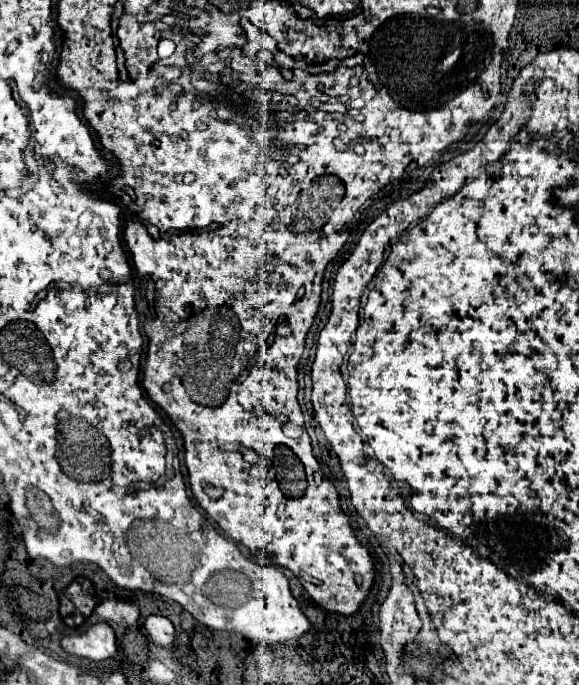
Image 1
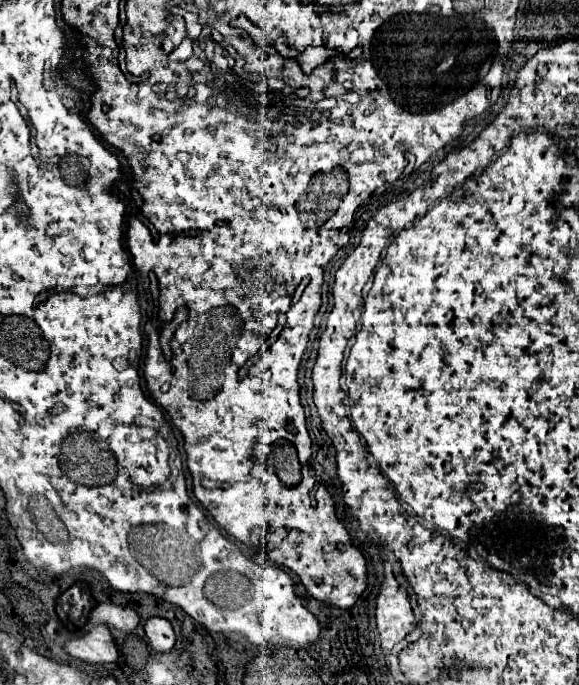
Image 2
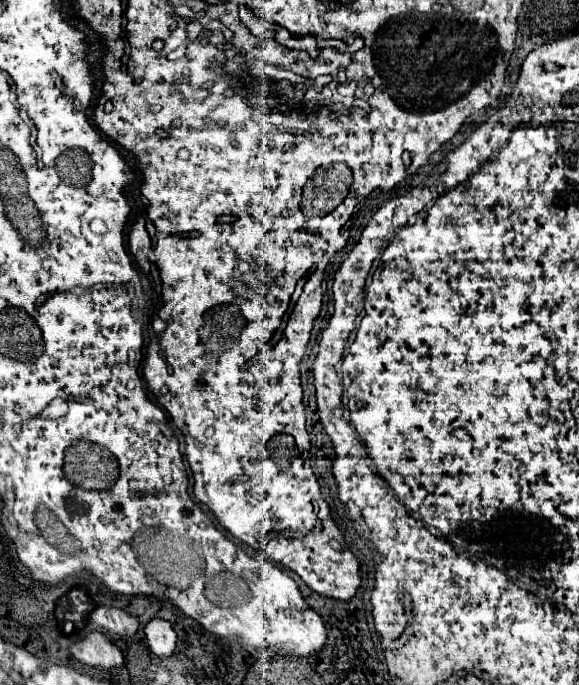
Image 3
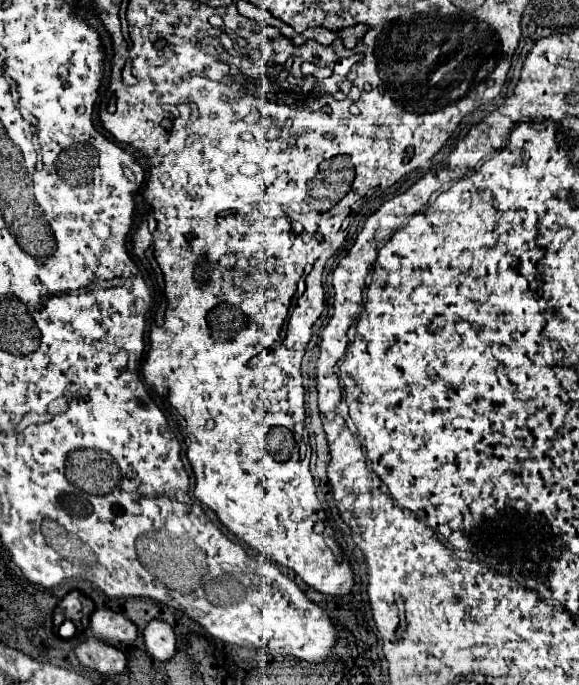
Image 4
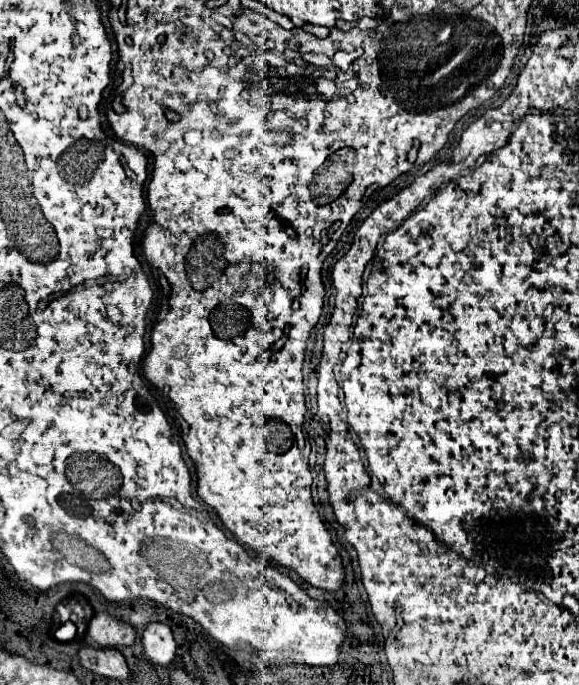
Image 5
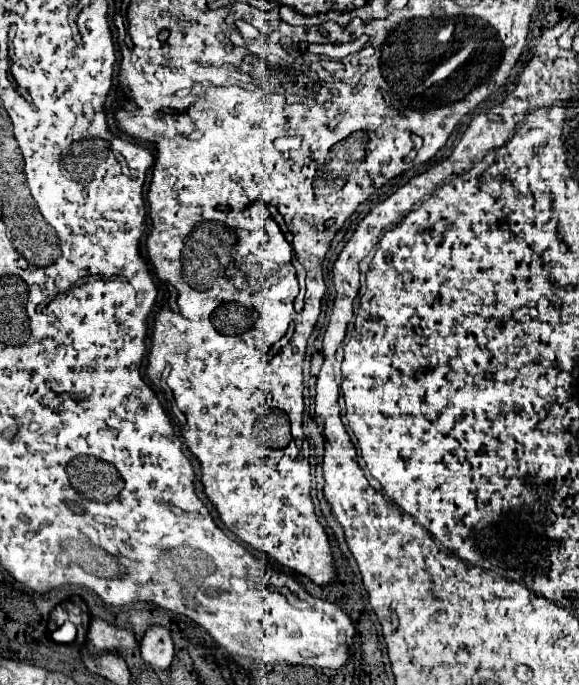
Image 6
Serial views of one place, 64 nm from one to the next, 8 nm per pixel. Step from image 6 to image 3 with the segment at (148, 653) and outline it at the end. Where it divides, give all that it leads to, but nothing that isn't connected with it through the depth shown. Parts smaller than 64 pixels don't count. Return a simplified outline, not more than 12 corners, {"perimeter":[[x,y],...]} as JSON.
{"perimeter":[[152,618],[144,634],[150,650],[172,656],[176,632],[162,618]]}

